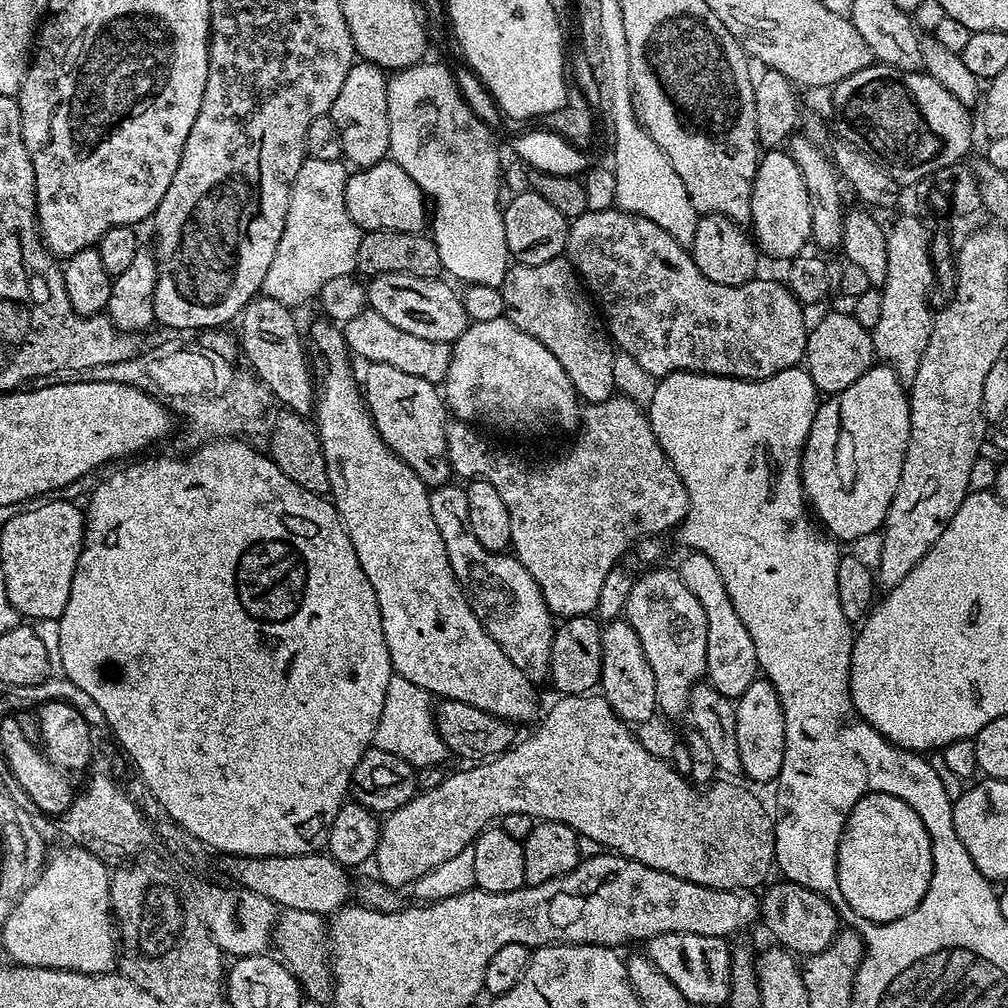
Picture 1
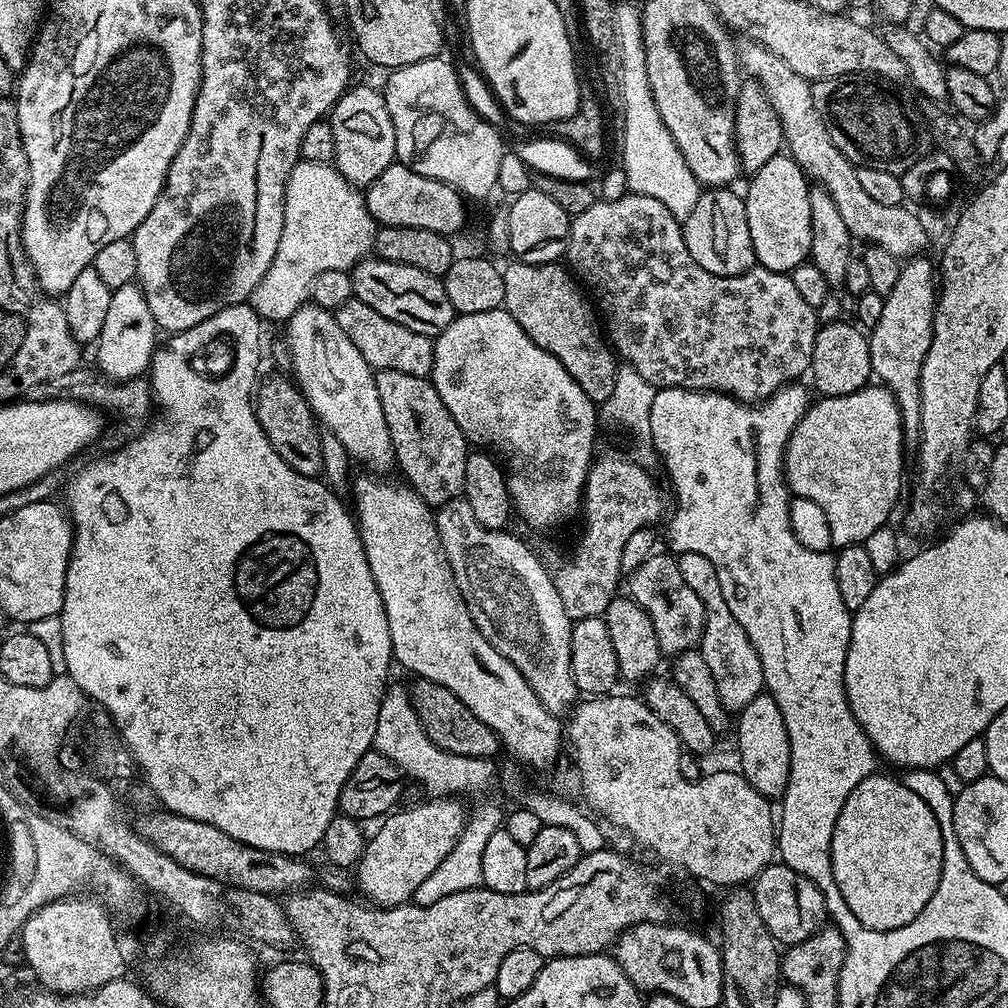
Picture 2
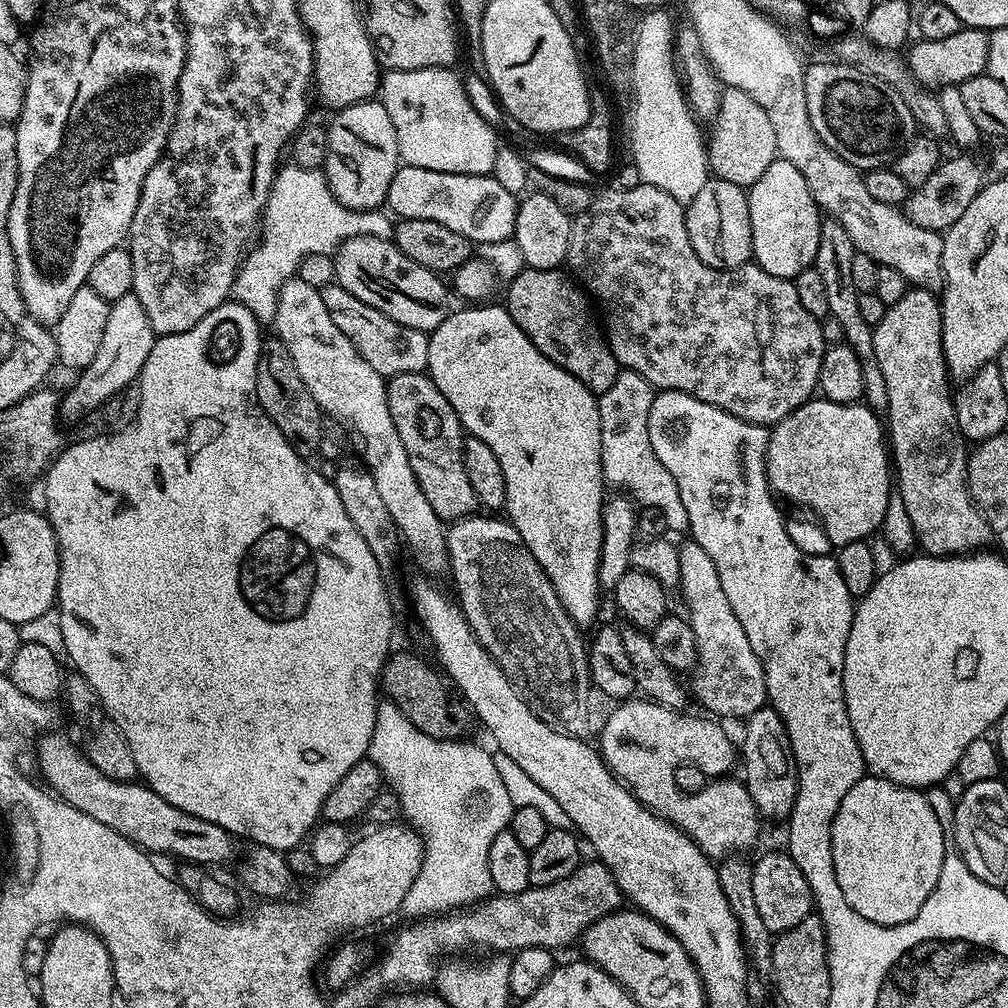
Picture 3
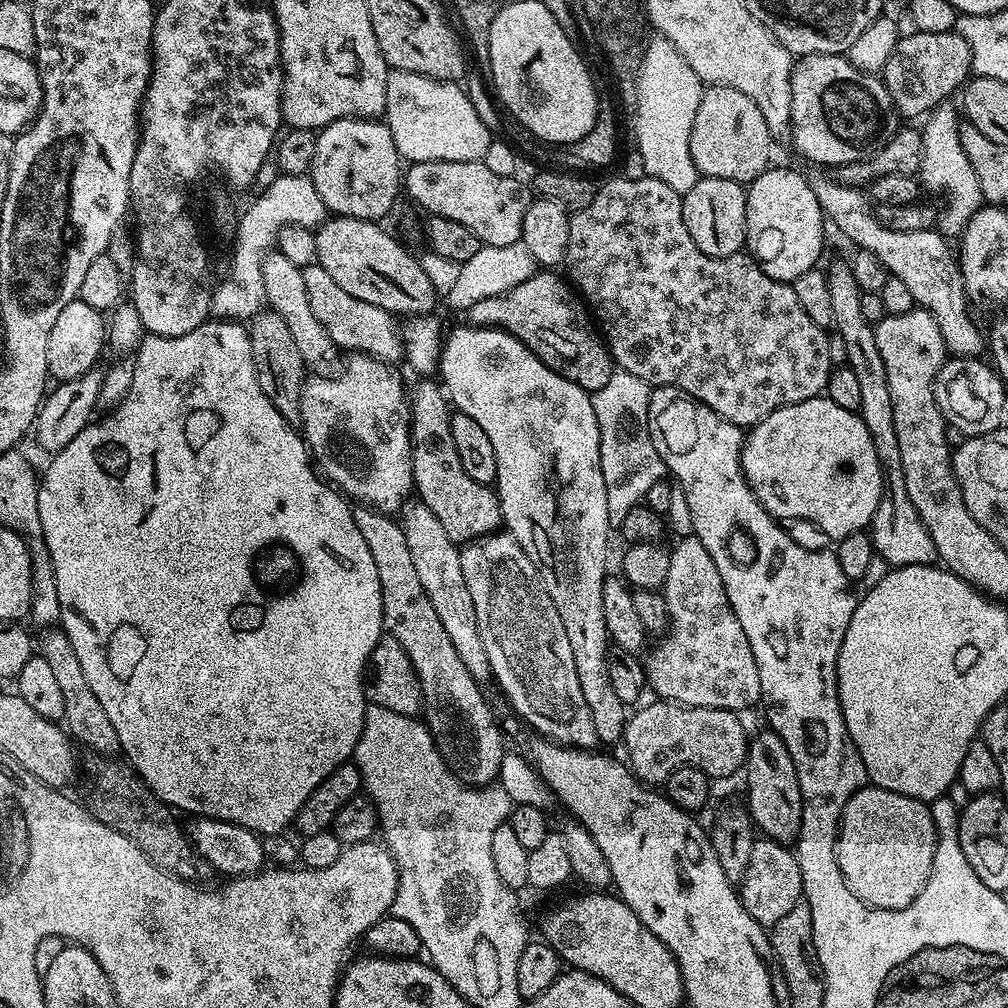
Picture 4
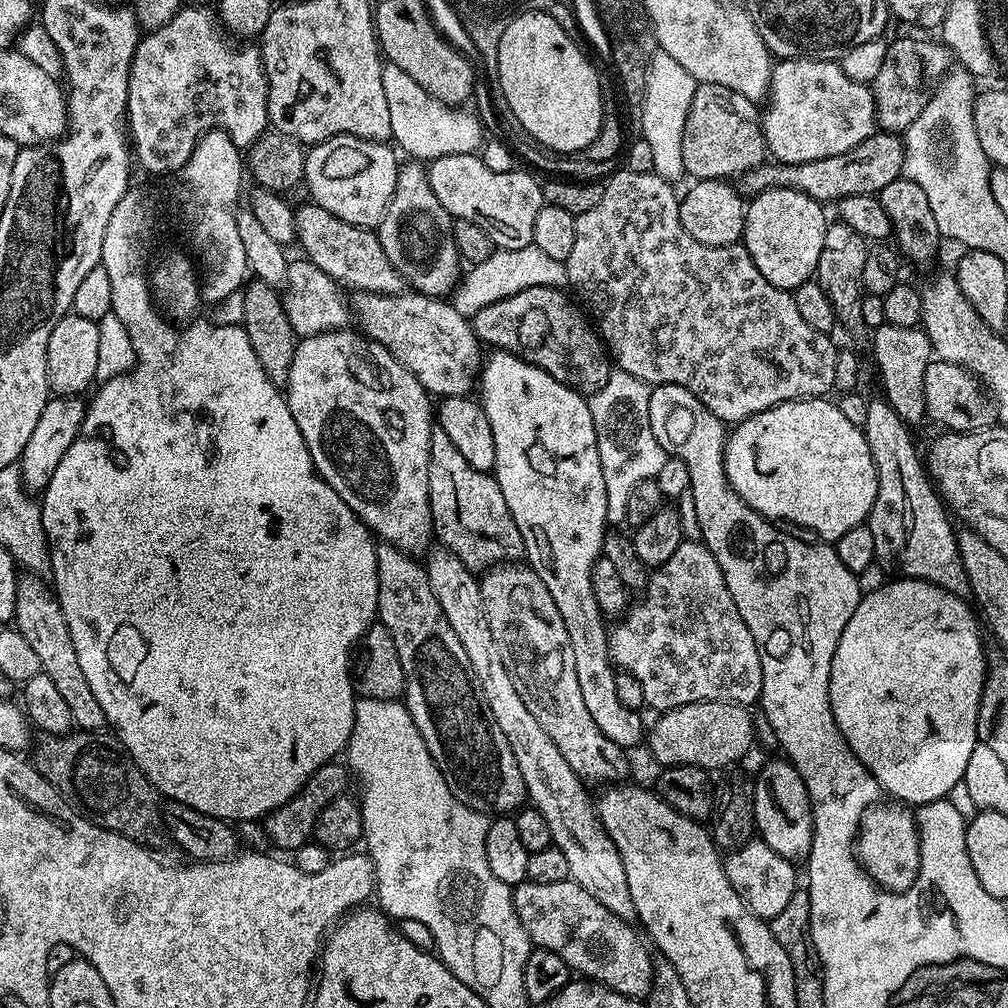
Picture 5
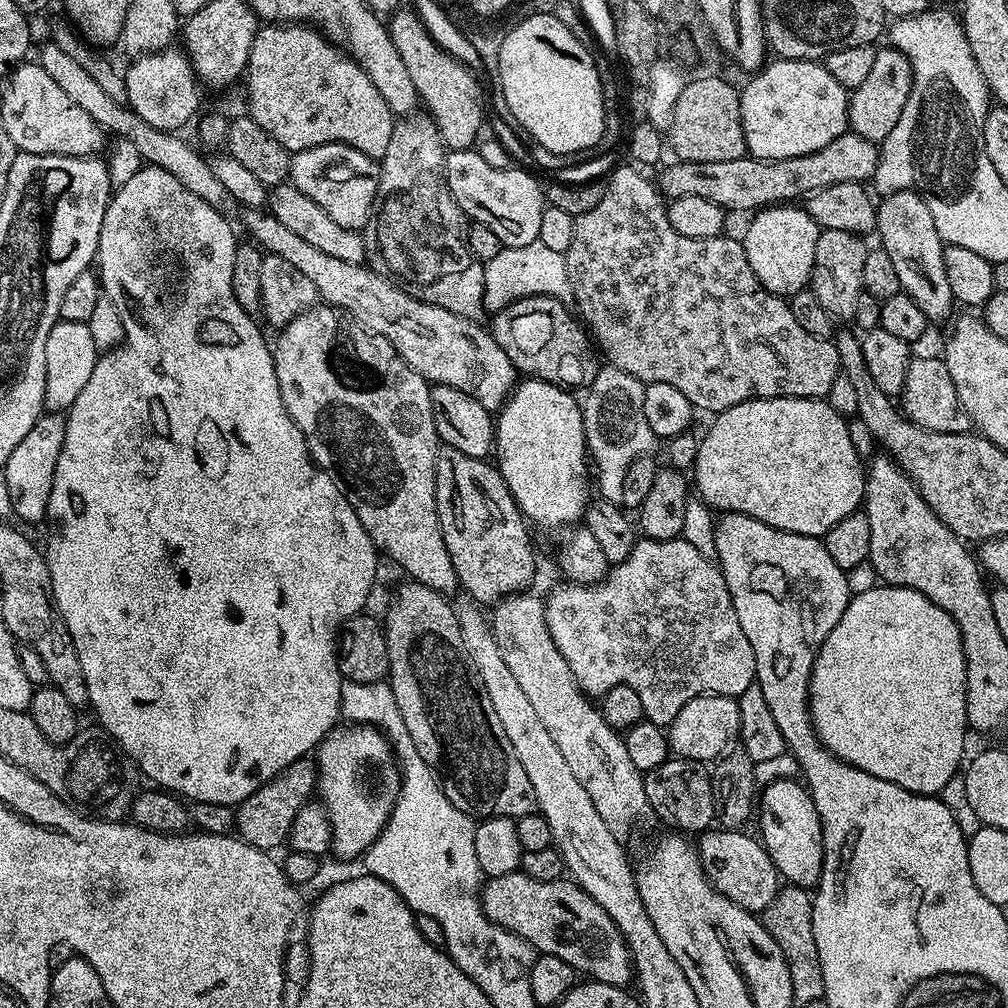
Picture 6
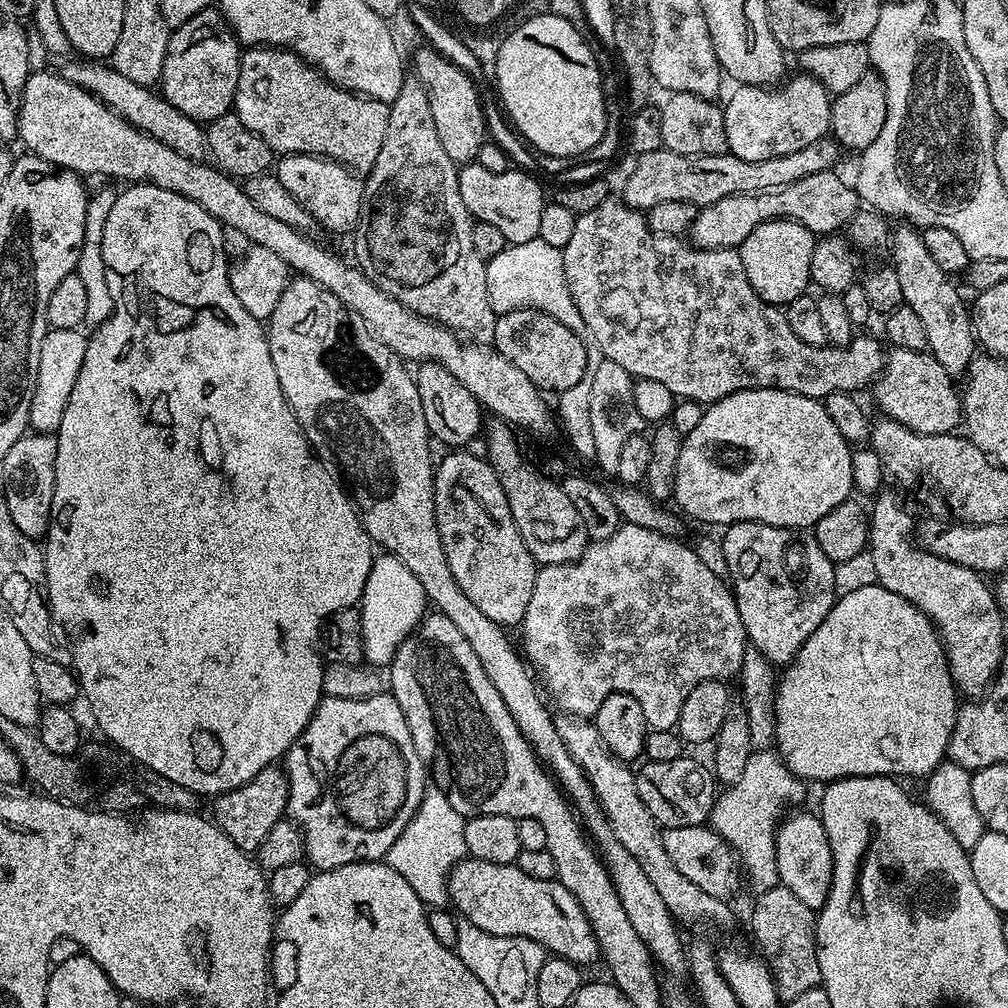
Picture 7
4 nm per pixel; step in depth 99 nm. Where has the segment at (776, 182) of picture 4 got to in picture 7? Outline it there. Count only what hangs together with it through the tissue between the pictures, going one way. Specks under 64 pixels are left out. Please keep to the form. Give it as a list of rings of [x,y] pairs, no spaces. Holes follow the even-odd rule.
[[[771,220],[758,226],[738,249],[750,286],[767,304],[777,306],[787,306],[794,298],[805,295],[810,288],[811,258],[817,241],[806,226],[793,220]]]

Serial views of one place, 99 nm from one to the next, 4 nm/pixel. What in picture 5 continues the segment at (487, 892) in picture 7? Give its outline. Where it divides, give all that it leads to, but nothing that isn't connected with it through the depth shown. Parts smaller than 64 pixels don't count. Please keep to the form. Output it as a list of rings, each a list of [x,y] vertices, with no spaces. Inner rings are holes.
[[[569,878],[562,882],[536,884],[527,879],[513,887],[512,901],[535,947],[558,954],[573,973],[604,984],[618,994],[635,1000],[647,997],[652,989],[654,963],[653,955],[648,954],[649,945],[629,921],[618,918],[618,914],[610,914],[598,898],[586,894],[575,880]]]

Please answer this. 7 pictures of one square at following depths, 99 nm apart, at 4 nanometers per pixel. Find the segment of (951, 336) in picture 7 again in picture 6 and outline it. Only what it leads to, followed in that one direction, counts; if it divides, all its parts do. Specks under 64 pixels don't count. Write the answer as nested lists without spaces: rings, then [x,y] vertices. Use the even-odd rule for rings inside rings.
[[[894,191],[887,193],[877,205],[876,211],[876,234],[880,236],[879,245],[886,250],[886,254],[897,271],[901,291],[906,292],[917,303],[922,312],[926,314],[931,323],[945,322],[953,315],[952,308],[956,303],[953,298],[953,291],[950,290],[950,282],[946,277],[945,266],[945,244],[934,225],[934,218],[930,215],[930,208],[918,193],[914,191]]]

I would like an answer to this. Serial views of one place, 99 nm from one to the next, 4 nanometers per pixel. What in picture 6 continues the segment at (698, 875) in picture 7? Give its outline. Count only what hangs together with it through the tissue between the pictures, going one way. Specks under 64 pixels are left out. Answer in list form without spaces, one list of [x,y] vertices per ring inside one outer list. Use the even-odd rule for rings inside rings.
[[[707,830],[699,833],[700,865],[708,881],[726,898],[730,898],[730,902],[750,913],[762,914],[766,906],[774,902],[782,880],[763,843],[755,835],[747,836],[746,833],[744,830]]]

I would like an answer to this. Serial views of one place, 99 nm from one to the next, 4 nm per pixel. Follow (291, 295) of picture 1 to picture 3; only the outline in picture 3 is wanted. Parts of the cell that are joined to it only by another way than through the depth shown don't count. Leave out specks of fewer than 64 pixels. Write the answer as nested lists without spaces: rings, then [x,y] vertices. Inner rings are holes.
[[[293,164],[281,167],[272,180],[270,194],[267,204],[264,207],[264,214],[261,217],[261,231],[258,243],[249,249],[243,263],[240,265],[239,272],[235,276],[234,286],[232,287],[233,301],[237,301],[239,307],[254,314],[257,321],[262,326],[271,325],[277,314],[277,296],[285,280],[291,279],[300,269],[301,262],[306,256],[312,253],[335,253],[340,244],[352,237],[368,236],[378,237],[383,240],[391,240],[395,223],[393,219],[381,209],[370,211],[354,211],[352,208],[342,207],[329,184],[325,180],[324,173],[317,168],[298,167]]]

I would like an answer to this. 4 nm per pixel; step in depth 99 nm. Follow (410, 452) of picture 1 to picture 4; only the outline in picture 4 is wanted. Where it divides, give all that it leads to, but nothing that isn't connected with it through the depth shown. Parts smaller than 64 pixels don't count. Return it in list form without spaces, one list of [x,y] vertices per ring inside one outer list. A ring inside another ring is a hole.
[[[432,378],[417,380],[420,381],[410,388],[412,483],[415,495],[431,510],[434,518],[442,522],[442,530],[450,534],[457,546],[478,540],[481,536],[491,536],[502,524],[500,497],[489,485],[474,482],[474,478],[462,470],[462,461],[458,459],[458,450],[450,435],[453,409],[443,387]]]

